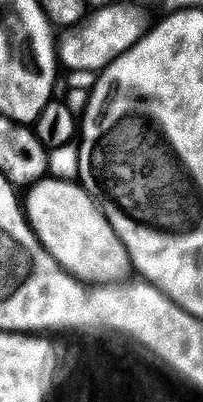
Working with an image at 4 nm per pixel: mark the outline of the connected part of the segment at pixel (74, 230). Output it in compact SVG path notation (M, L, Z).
M43 178L29 189L24 211L40 243L48 249L66 271L91 286L122 282L131 275L130 255L113 226L98 207L98 202L87 194L81 183Z

